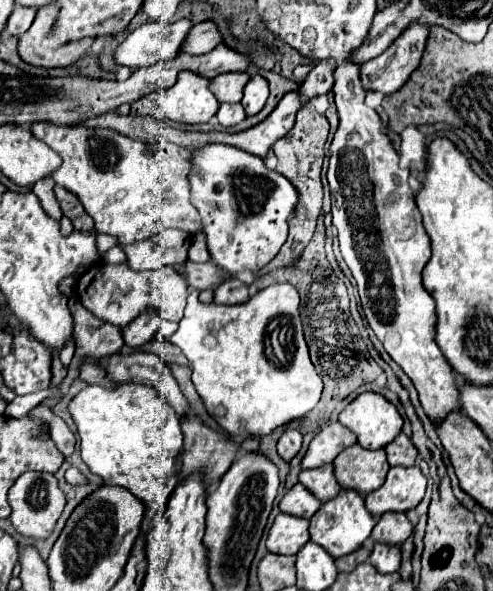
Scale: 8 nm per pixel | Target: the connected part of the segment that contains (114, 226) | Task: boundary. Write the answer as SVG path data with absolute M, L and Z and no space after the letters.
M33 123L31 133L47 143L53 151L57 151L63 159L59 171L53 173L53 181L67 191L75 193L83 203L85 211L95 221L95 231L113 235L119 247L143 241L167 227L181 229L189 235L203 231L201 215L191 205L191 189L189 189L189 173L191 173L191 155L187 149L181 149L173 143L141 143L133 141L125 135L119 135L111 129L85 129L85 127L69 127L69 125L53 125L53 123Z

